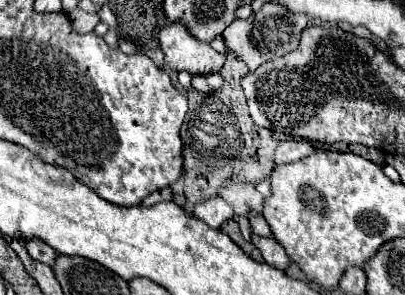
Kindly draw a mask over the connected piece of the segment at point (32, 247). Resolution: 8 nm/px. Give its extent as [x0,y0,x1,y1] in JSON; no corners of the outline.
[24,238,58,266]

